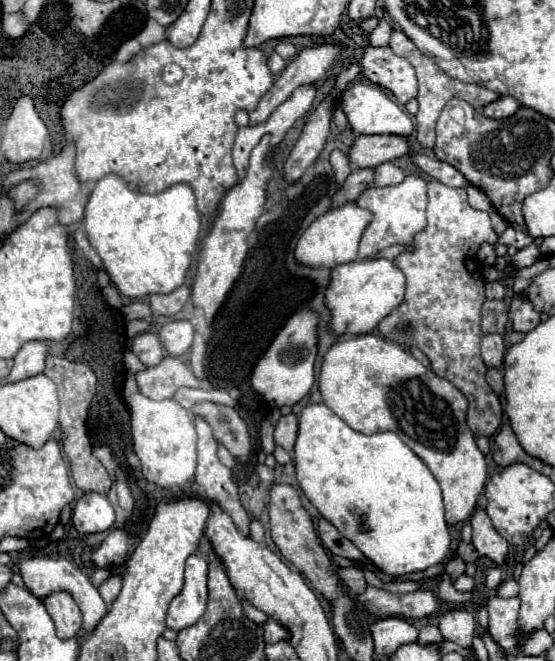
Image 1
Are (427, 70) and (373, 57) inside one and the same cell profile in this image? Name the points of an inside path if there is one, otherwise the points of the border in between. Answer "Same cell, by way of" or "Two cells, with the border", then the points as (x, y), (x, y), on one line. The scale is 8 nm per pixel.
Two cells, with the border (389, 46), (395, 55), (404, 57), (415, 68), (418, 81), (418, 95), (416, 97)

